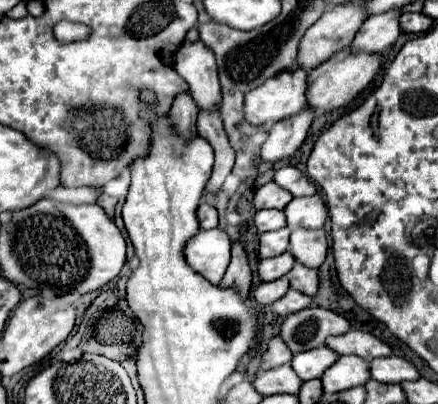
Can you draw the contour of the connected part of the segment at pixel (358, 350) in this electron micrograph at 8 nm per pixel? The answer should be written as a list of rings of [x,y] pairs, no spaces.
[[[349,330],[345,336],[331,336],[327,338],[327,346],[333,348],[337,354],[355,354],[367,362],[391,356],[391,348],[385,342],[361,330]]]

